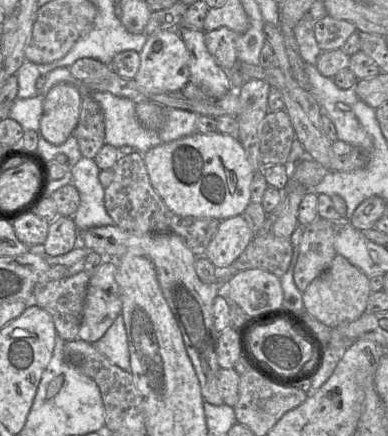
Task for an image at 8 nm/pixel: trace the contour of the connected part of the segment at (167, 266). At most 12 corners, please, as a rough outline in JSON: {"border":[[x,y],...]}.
{"border":[[113,225],[79,232],[110,260],[147,256],[182,333],[204,401],[219,389],[213,303],[227,281],[204,283],[174,233]]}

